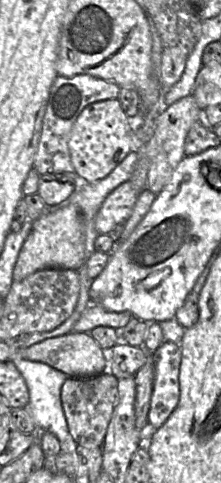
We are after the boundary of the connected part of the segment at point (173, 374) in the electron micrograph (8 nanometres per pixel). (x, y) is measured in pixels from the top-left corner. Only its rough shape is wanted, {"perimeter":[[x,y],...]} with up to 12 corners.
{"perimeter":[[164,342],[154,352],[148,422],[160,428],[180,398],[182,351]]}

